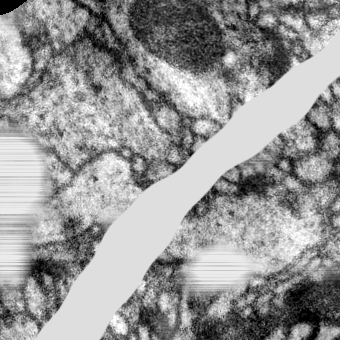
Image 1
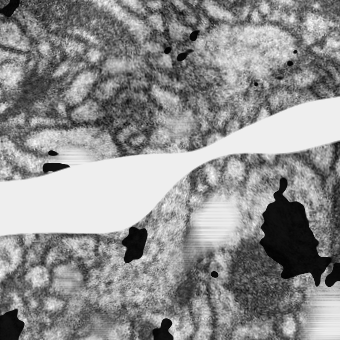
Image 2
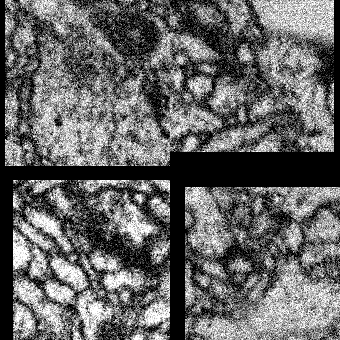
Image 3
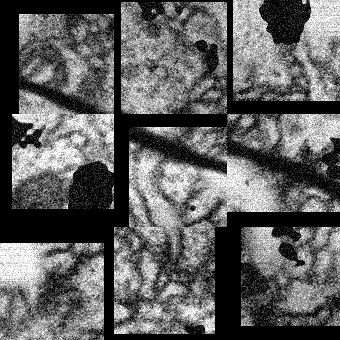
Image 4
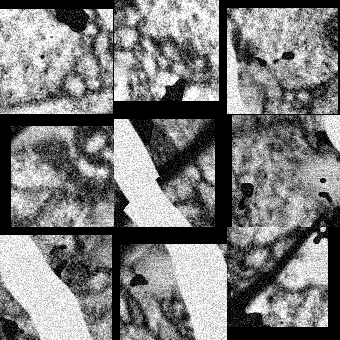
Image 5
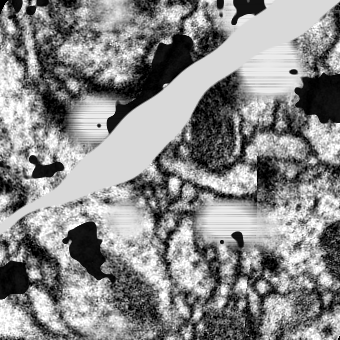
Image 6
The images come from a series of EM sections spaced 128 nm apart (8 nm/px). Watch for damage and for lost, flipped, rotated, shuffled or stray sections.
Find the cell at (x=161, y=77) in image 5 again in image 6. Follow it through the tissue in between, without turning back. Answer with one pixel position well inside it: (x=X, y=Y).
(x=41, y=303)

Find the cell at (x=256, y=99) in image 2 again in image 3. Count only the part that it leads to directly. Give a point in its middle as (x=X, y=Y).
(x=327, y=298)

